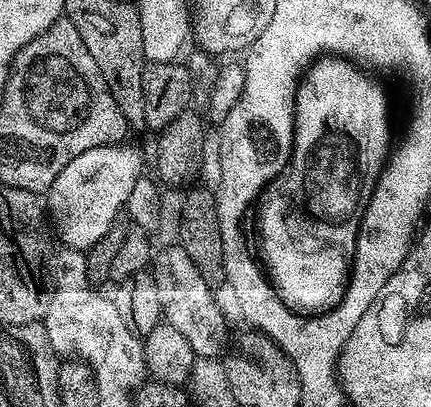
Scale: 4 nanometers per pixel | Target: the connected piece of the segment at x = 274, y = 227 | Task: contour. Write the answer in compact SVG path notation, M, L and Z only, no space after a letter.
M279 182L275 188L266 186L259 195L259 205L257 210L257 222L261 225L261 254L259 250L259 262L263 267L272 287L277 291L277 295L283 300L283 304L287 304L289 310L294 310L297 314L306 316L316 316L326 314L329 310L333 310L343 300L343 296L337 298L337 272L343 272L343 260L341 254L337 254L337 250L321 250L327 248L327 244L323 244L323 240L319 242L319 236L315 238L315 228L311 226L303 226L295 214L297 212L289 212L287 210L287 200L283 198L283 182Z

